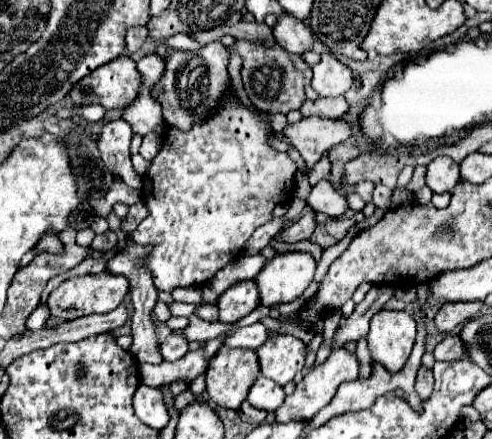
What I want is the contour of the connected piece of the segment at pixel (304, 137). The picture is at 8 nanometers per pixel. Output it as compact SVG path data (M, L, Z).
M301 118L297 124L287 124L279 138L287 136L299 150L307 168L313 168L321 154L337 144L343 144L353 134L353 124L347 120L325 120L325 118Z

